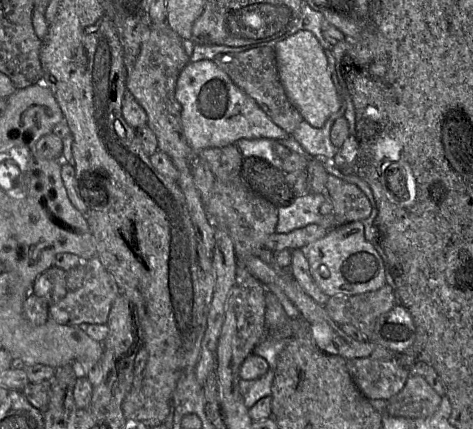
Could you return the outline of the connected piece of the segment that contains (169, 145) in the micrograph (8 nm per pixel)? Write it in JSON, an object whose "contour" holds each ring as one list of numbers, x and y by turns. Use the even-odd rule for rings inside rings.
{"contour":[[166,22,151,23,148,37,142,42,135,64,126,76,126,89,146,112,147,125,157,137,158,150,167,154,171,160,186,159,190,161,191,158,192,150,184,137,181,126,182,108,175,98,177,78,188,63,189,56,185,53,183,39]]}

